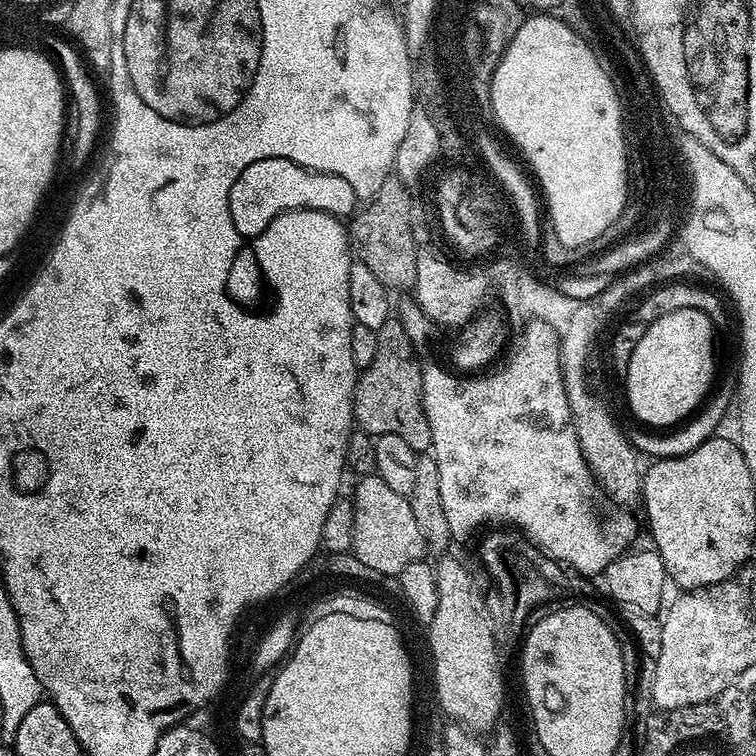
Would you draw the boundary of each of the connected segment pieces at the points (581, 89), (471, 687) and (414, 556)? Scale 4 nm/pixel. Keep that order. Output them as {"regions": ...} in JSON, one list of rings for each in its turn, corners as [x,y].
{"regions":[[[[534,22],[522,26],[513,36],[504,56],[497,64],[497,68],[493,74],[492,84],[492,112],[500,112],[500,120],[502,126],[508,127],[508,133],[511,136],[516,136],[518,146],[522,150],[526,150],[526,158],[532,160],[532,166],[539,176],[542,178],[542,188],[546,190],[550,197],[550,208],[553,216],[556,216],[557,233],[560,239],[565,240],[565,243],[577,248],[588,244],[602,234],[606,227],[610,226],[613,216],[616,216],[618,202],[622,202],[622,179],[624,167],[624,153],[621,152],[620,140],[620,119],[618,113],[614,110],[613,90],[610,85],[606,84],[604,72],[600,72],[596,68],[594,58],[597,53],[593,49],[586,49],[584,45],[579,43],[576,36],[571,35],[568,29],[563,28],[559,24],[551,24],[550,22]]],[[[452,554],[437,560],[440,561],[435,561],[434,571],[438,610],[434,610],[434,618],[427,624],[436,652],[437,673],[433,676],[433,687],[437,704],[447,719],[460,723],[469,731],[484,734],[499,723],[506,674],[497,669],[496,656],[492,656],[492,640],[488,640],[489,618],[482,606],[480,609],[480,596],[467,566],[455,560]]],[[[376,474],[359,477],[355,482],[356,493],[350,496],[354,506],[354,542],[351,554],[358,562],[370,566],[384,578],[399,577],[406,566],[426,556],[422,530],[418,530],[418,522],[414,519],[414,510],[410,510],[408,497],[390,490]]]]}

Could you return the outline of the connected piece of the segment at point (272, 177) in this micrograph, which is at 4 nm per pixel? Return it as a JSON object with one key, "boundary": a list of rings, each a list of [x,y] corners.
{"boundary":[[[262,158],[258,162],[250,162],[250,166],[246,166],[230,186],[230,218],[240,237],[254,238],[262,234],[274,218],[287,212],[297,212],[299,208],[318,210],[337,218],[347,217],[353,211],[352,200],[354,193],[344,176],[313,172],[311,168],[304,168],[286,158]]]}

